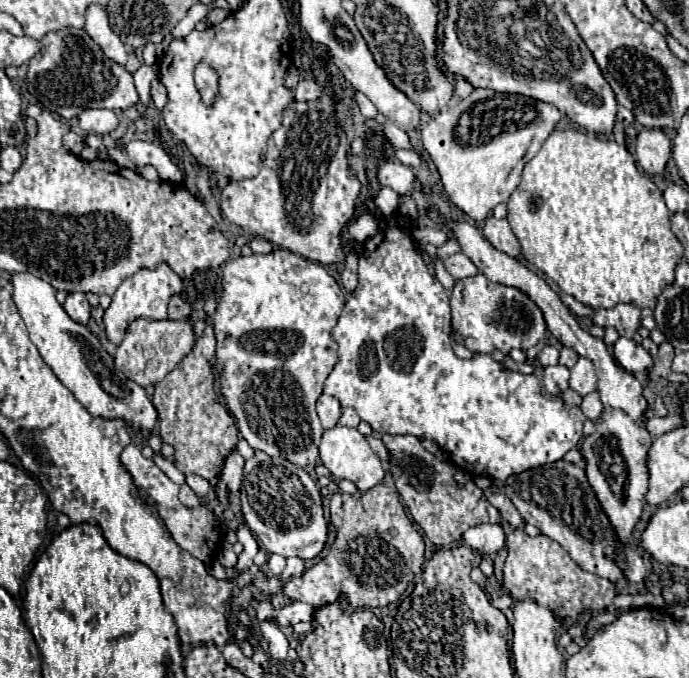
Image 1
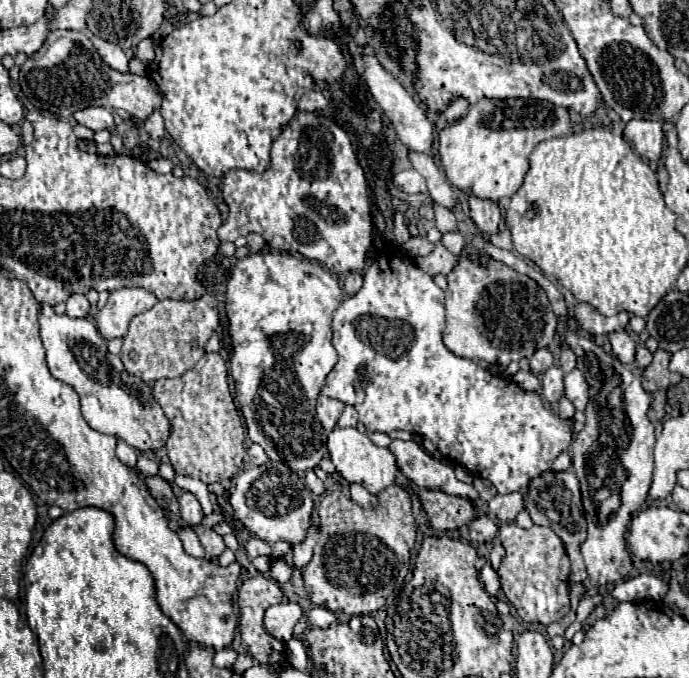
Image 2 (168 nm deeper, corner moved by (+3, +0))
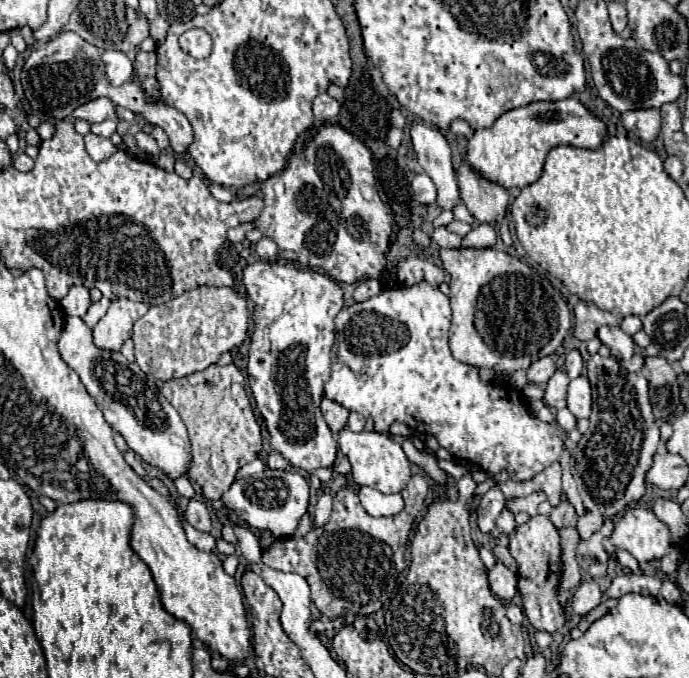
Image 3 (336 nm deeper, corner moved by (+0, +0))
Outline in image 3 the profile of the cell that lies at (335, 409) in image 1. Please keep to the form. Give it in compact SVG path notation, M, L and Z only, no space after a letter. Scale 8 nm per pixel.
M324 398L322 400L322 414L324 414L324 420L326 420L328 428L332 430L332 434L338 434L346 426L348 410L344 406L340 406L338 402Z

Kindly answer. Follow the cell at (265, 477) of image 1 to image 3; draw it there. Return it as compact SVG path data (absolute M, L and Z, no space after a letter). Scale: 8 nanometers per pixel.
M270 470L242 478L230 486L222 496L222 502L234 510L248 526L258 530L270 530L276 538L288 538L294 534L300 518L308 510L308 482L298 470Z

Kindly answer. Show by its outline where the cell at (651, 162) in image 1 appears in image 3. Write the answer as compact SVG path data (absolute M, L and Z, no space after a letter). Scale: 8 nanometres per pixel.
M638 110L638 112L624 112L622 124L628 132L638 136L642 142L652 144L660 134L660 110Z

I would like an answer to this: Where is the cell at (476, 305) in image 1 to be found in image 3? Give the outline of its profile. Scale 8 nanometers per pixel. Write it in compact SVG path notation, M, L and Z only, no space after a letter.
M456 248L440 250L442 266L450 274L450 304L452 304L452 326L449 329L449 345L452 356L464 364L476 368L494 368L500 364L502 374L512 374L520 368L528 368L534 360L554 354L564 336L568 334L570 310L550 280L542 280L528 264L522 260L492 248Z

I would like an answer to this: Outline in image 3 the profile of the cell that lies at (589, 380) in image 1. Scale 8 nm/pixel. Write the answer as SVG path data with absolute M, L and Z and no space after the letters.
M578 376L578 378L570 380L570 386L568 386L568 408L570 408L570 412L574 412L576 418L588 418L590 406L592 406L592 392L590 392L588 378Z

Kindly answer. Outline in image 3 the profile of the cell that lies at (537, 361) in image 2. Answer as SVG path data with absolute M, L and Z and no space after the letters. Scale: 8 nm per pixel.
M544 356L544 358L530 364L528 380L534 384L546 384L546 380L550 380L550 376L554 372L556 372L556 362L550 356Z

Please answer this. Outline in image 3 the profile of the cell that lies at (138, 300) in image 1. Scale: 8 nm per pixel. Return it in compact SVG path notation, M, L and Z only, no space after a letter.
M112 300L106 316L94 326L94 344L104 350L120 350L124 340L132 336L132 326L148 312L148 304L132 300Z

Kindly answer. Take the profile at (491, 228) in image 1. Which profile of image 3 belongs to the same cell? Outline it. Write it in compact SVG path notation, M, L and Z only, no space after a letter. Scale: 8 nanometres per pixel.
M462 164L458 172L458 188L460 200L478 222L496 226L504 220L508 208L508 192L502 186L484 180L466 164Z

